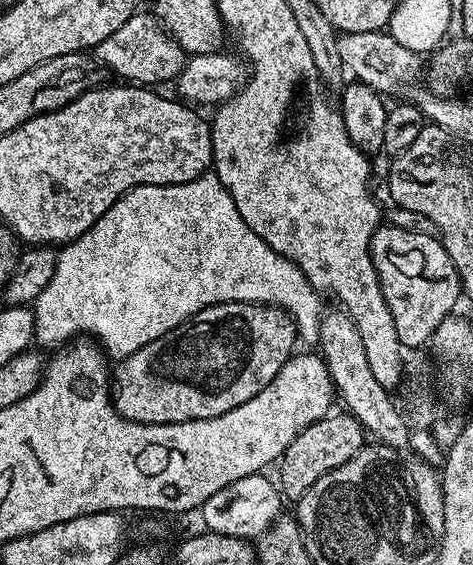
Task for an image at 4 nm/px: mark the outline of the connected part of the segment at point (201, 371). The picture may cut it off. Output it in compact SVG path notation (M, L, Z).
M232 301L201 309L188 321L172 329L168 337L155 339L131 356L116 362L115 399L121 403L116 412L125 409L126 414L137 409L133 418L145 417L143 425L170 425L223 415L247 403L247 399L259 395L263 387L273 382L277 372L285 367L294 352L293 333L295 326L292 320L276 307Z

